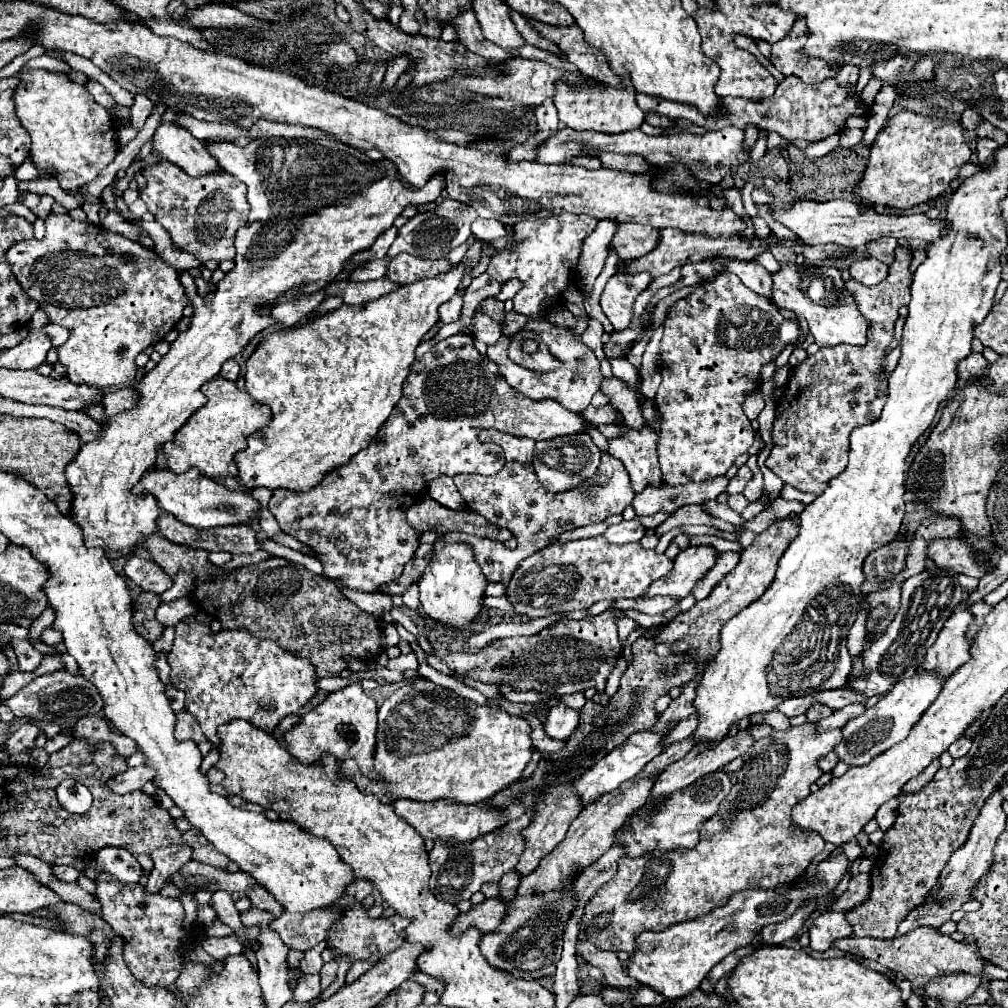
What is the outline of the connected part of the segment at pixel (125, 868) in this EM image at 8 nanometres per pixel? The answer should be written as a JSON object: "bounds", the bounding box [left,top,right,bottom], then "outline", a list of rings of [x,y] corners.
{"bounds":[85,847,143,883],"outline":[[[103,847],[97,851],[97,865],[87,867],[85,873],[87,877],[95,879],[99,871],[111,873],[115,879],[123,883],[140,883],[143,876],[139,861],[127,849],[121,847]]]}

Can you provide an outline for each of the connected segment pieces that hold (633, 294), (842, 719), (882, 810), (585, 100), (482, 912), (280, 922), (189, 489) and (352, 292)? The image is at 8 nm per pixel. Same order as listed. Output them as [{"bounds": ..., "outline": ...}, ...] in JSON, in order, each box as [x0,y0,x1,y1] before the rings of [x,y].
[{"bounds":[601,265,653,329],"outline":[[[623,265],[617,267],[617,273],[607,281],[607,287],[601,295],[601,307],[607,319],[615,325],[615,329],[629,327],[633,319],[633,303],[639,293],[643,293],[653,277],[649,273],[627,275]]]},{"bounds":[815,703,867,733],"outline":[[[861,703],[847,705],[847,707],[843,707],[843,709],[835,711],[831,717],[821,719],[821,721],[815,725],[815,729],[817,729],[817,733],[825,733],[825,731],[829,731],[829,729],[843,729],[851,719],[863,715],[865,711],[867,711],[867,707],[861,705]]]},{"bounds":[875,799,897,831],"outline":[[[891,799],[889,803],[885,803],[885,805],[879,807],[875,819],[877,819],[881,831],[887,831],[891,827],[891,823],[895,821],[895,809],[897,809],[897,801],[895,799]]]},{"bounds":[553,77,645,135],"outline":[[[623,77],[623,83],[627,85],[627,89],[615,89],[609,85],[593,87],[593,83],[589,83],[589,87],[577,87],[577,91],[573,91],[573,87],[557,87],[557,95],[553,103],[559,111],[559,121],[575,131],[591,129],[611,135],[639,129],[645,121],[645,113],[639,109],[635,101],[635,91],[629,85],[629,77]]]},{"bounds":[451,899,507,935],"outline":[[[485,899],[483,903],[473,905],[471,911],[457,915],[457,919],[453,921],[451,933],[459,935],[471,927],[475,927],[481,933],[491,933],[505,917],[505,907],[507,903],[501,903],[499,899]]]},{"bounds":[271,911,333,953],"outline":[[[311,911],[309,915],[283,913],[281,917],[273,919],[271,927],[281,935],[281,941],[289,949],[305,953],[325,939],[325,927],[329,927],[329,919],[333,919],[329,911]]]},{"bounds":[131,469,259,529],"outline":[[[155,469],[155,471],[147,473],[141,479],[141,483],[137,483],[131,491],[137,497],[153,495],[165,513],[171,513],[177,521],[197,527],[197,529],[245,523],[259,513],[259,503],[251,495],[239,493],[239,491],[229,491],[227,487],[219,485],[217,481],[201,475],[197,469],[189,469],[183,475],[177,475],[169,469]]]},{"bounds":[325,277,401,305],"outline":[[[387,277],[379,279],[379,281],[367,281],[367,283],[347,283],[347,279],[345,279],[339,283],[327,285],[325,291],[327,291],[327,295],[339,293],[343,297],[345,305],[365,305],[383,295],[389,295],[391,291],[397,291],[399,287],[401,287],[399,283],[393,283]]]}]

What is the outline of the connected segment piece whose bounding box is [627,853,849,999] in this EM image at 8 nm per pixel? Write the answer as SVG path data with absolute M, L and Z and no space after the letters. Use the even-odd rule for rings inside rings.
M843 853L831 855L829 859L817 865L813 877L801 875L797 881L777 885L775 889L737 891L729 897L725 907L715 907L709 913L703 913L689 921L675 923L659 933L641 933L637 939L639 949L629 959L629 976L641 985L653 987L665 999L681 999L689 995L693 989L701 985L711 967L715 967L735 949L751 945L765 925L789 919L803 903L807 903L807 899L813 901L819 897L827 897L845 877L847 865L849 859Z

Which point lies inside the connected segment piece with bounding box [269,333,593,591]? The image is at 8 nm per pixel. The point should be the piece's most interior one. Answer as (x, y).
(354, 522)

